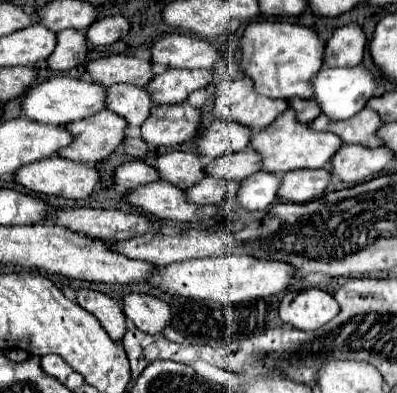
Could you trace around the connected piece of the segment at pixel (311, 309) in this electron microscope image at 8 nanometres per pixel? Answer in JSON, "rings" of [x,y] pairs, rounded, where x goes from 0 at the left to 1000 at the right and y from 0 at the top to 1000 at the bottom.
{"rings":[[[809,735],[753,740],[728,771],[723,761],[713,761],[703,781],[708,812],[763,842],[788,842],[798,832],[814,832],[849,796],[854,796],[854,776],[844,756]]]}

